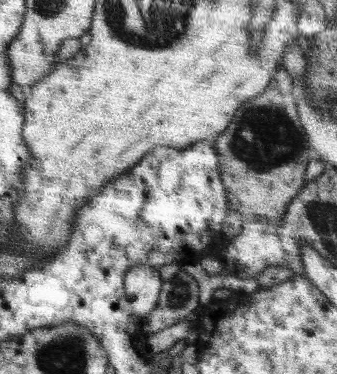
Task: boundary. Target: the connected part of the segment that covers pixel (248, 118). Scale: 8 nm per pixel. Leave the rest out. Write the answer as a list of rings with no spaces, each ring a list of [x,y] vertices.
[[[278,65],[269,87],[270,90],[254,97],[254,102],[246,101],[237,109],[228,129],[215,138],[215,142],[221,156],[220,173],[226,192],[229,192],[230,208],[240,212],[245,222],[264,220],[275,224],[285,216],[289,203],[305,188],[304,175],[310,160],[310,144],[298,118],[298,94],[294,92],[293,78],[282,65]]]

